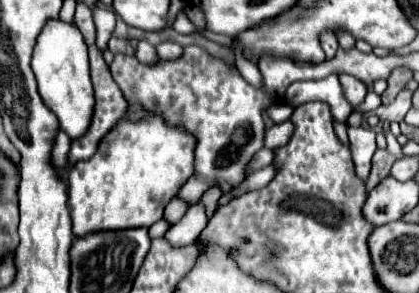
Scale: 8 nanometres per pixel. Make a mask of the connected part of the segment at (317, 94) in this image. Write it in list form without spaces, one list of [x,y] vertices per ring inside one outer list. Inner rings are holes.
[[[331,73],[319,81],[295,81],[285,91],[285,103],[291,107],[303,105],[307,101],[325,101],[331,105],[331,113],[337,121],[347,123],[353,107],[345,101],[337,73]]]

